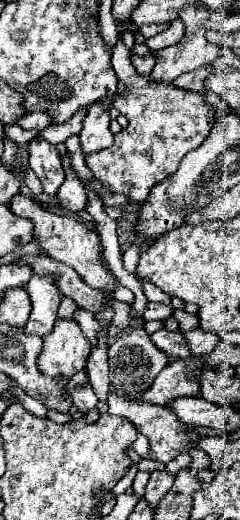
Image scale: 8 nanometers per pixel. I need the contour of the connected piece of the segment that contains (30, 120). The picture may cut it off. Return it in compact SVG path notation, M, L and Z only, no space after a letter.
M26 113L26 117L22 117L22 121L18 121L18 125L24 127L24 129L42 131L42 129L54 125L54 121L52 121L52 117L48 113Z

